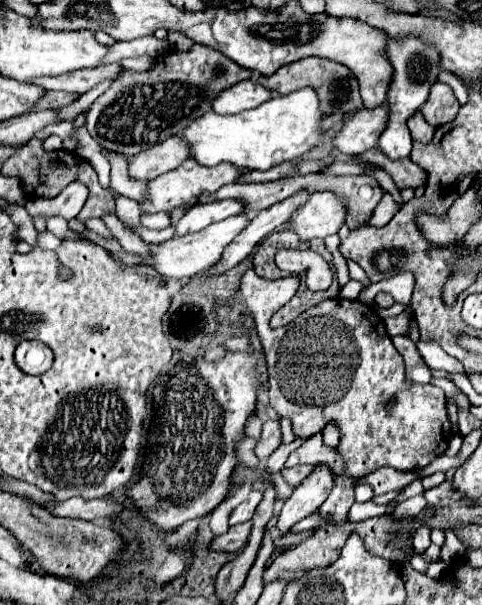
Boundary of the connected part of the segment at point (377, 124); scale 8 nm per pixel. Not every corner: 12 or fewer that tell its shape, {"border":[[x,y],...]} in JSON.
{"border":[[387,103],[359,109],[335,135],[341,153],[377,145],[389,119]]}

